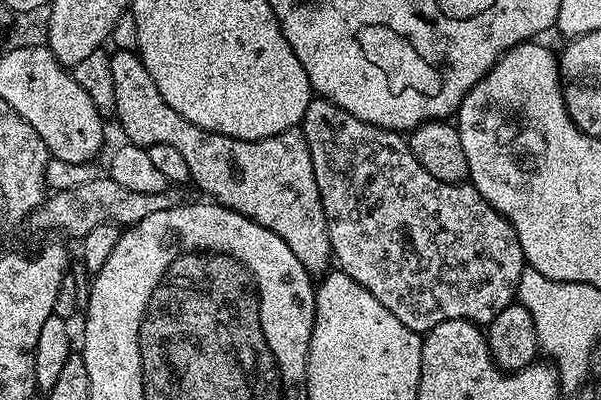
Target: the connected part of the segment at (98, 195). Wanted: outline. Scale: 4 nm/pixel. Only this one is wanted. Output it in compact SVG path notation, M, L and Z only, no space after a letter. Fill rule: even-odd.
M98 175L71 189L56 191L38 207L29 218L29 225L39 231L66 231L66 233L80 239L98 225L115 223L124 229L143 221L143 217L152 217L155 213L163 213L163 209L175 209L186 202L182 188L170 185L163 193L134 193L115 180Z

